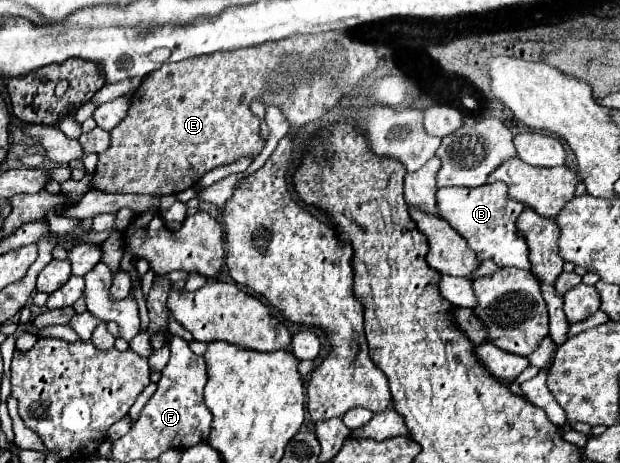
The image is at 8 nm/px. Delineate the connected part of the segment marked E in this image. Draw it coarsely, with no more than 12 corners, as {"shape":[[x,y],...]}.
{"shape":[[344,31],[166,63],[92,177],[170,195],[320,119],[372,73]]}

